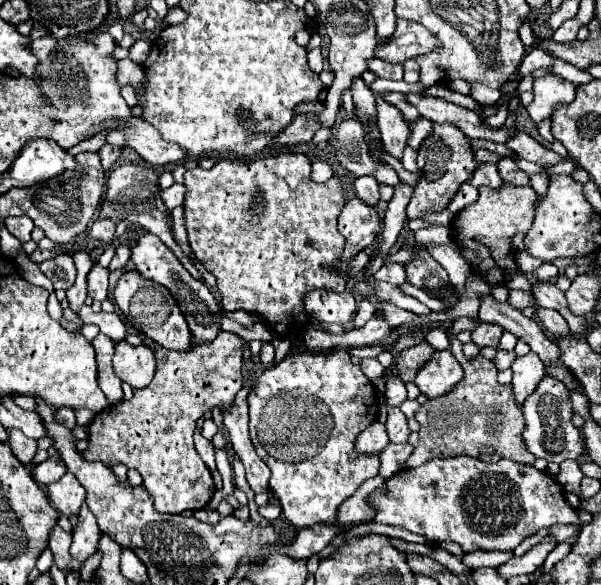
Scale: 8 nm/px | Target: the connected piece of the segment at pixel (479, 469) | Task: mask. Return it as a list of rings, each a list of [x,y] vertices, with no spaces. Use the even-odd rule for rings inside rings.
[[[472,457],[432,459],[416,469],[402,469],[388,479],[388,493],[372,495],[376,507],[376,523],[396,525],[412,533],[424,535],[428,541],[442,543],[454,541],[464,553],[470,551],[514,551],[526,537],[538,533],[544,527],[558,523],[578,523],[576,509],[564,499],[564,489],[546,473],[534,469],[534,465],[500,459],[498,463],[482,463]]]

